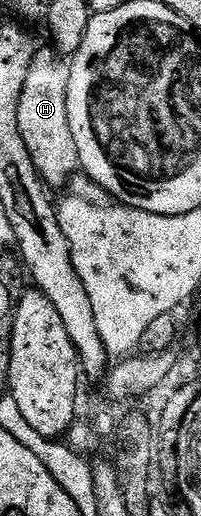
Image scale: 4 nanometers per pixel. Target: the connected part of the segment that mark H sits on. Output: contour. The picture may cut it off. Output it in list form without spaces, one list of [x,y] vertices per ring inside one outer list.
[[[39,49],[38,55],[32,60],[18,109],[20,136],[26,145],[26,154],[32,156],[32,166],[37,168],[43,183],[50,188],[65,187],[80,170],[79,151],[68,124],[70,66],[61,61],[65,62],[53,49]]]

